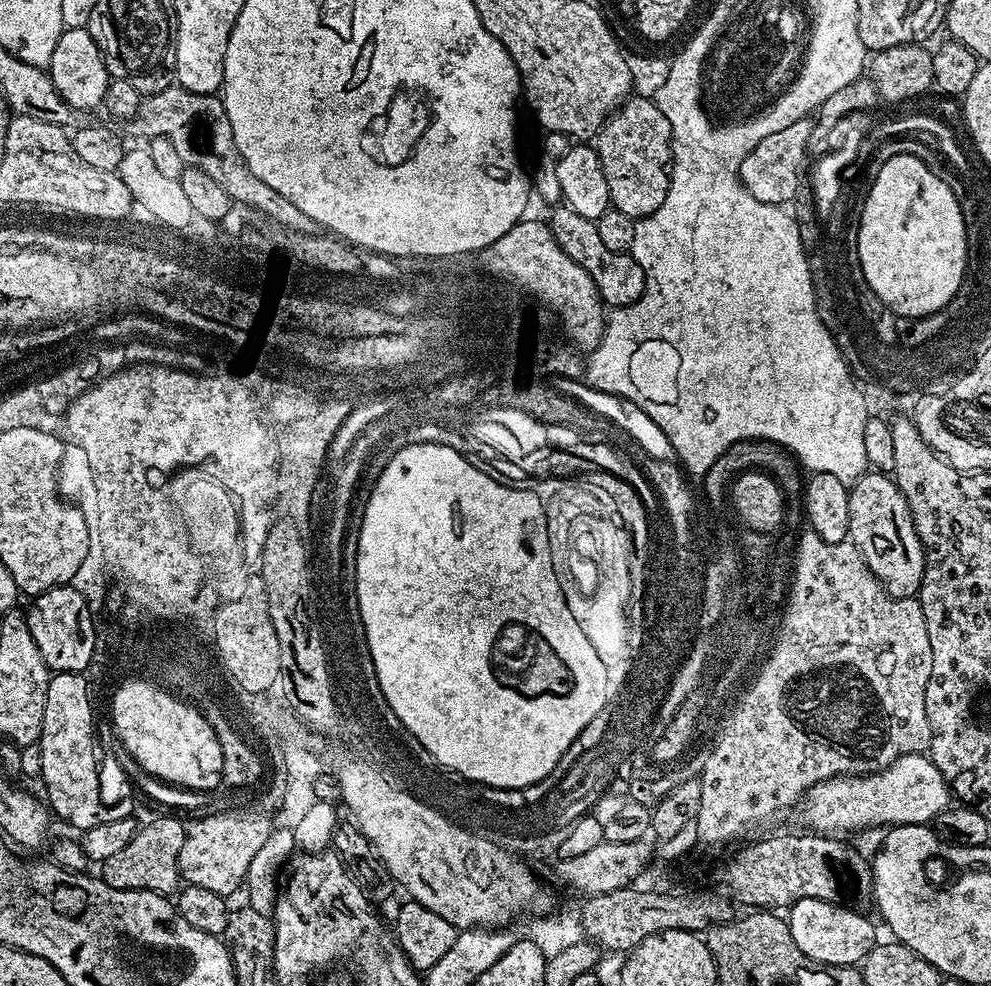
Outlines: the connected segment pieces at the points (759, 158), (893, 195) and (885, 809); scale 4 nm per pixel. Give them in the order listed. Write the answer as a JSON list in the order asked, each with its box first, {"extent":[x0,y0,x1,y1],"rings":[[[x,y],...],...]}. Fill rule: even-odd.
[{"extent":[739,118,812,204],"rings":[[[805,118],[786,126],[778,134],[770,134],[767,138],[762,138],[750,154],[742,162],[739,170],[741,184],[746,186],[746,190],[758,198],[758,202],[767,204],[778,203],[779,200],[785,201],[786,198],[796,198],[800,191],[800,175],[805,175],[804,159],[809,159],[810,153],[808,143],[812,133],[812,120]]]},{"extent":[858,152,969,312],"rings":[[[904,152],[901,156],[892,156],[880,169],[876,172],[876,177],[872,180],[872,186],[867,189],[869,198],[864,202],[864,211],[862,217],[862,231],[859,233],[860,238],[860,253],[858,258],[861,262],[861,267],[868,271],[868,281],[870,287],[876,288],[876,293],[883,297],[886,303],[890,304],[893,310],[899,312],[912,312],[930,310],[933,306],[945,304],[947,295],[950,290],[954,290],[958,283],[958,270],[964,269],[962,265],[964,257],[969,254],[967,248],[967,238],[965,237],[966,226],[963,222],[963,212],[958,204],[958,198],[953,192],[953,185],[944,181],[930,165],[924,160],[919,160],[916,156],[911,156],[910,153]]]},{"extent":[803,752,950,834],"rings":[[[915,752],[891,760],[885,768],[876,772],[858,776],[833,776],[831,780],[824,780],[815,784],[803,797],[804,820],[809,829],[820,834],[844,834],[840,832],[860,832],[863,828],[880,828],[898,824],[928,824],[935,821],[940,812],[950,806],[950,785],[944,775],[934,766],[934,762],[927,755]]]}]

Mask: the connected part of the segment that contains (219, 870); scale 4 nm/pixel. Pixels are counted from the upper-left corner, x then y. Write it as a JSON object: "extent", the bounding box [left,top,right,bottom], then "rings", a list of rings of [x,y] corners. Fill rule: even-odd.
{"extent":[178,812,273,898],"rings":[[[216,812],[189,823],[182,850],[178,853],[181,881],[213,891],[223,898],[230,897],[231,892],[240,892],[254,854],[265,845],[273,829],[273,817],[263,816],[260,812]]]}

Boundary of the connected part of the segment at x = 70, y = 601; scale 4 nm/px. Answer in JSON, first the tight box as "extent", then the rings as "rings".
{"extent":[26,587,92,673],"rings":[[[54,587],[31,597],[30,604],[26,608],[30,638],[34,638],[34,646],[38,646],[38,654],[42,654],[49,673],[75,672],[84,667],[92,648],[92,631],[80,596]]]}

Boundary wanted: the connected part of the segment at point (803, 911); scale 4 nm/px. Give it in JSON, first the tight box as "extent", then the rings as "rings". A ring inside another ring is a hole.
{"extent":[786,898,878,966],"rings":[[[802,898],[787,909],[786,919],[798,950],[820,964],[856,966],[878,942],[876,928],[863,911],[843,904],[831,904],[818,898]]]}

